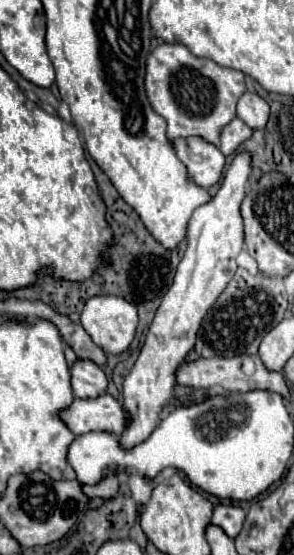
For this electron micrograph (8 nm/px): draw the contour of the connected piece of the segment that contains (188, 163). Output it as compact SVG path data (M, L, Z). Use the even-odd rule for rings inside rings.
M177 139L173 149L197 185L209 189L223 179L225 155L215 145L203 139Z

